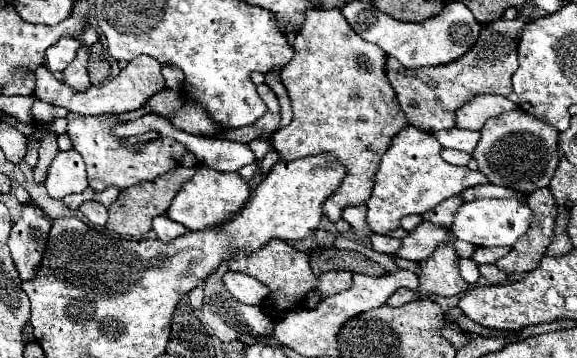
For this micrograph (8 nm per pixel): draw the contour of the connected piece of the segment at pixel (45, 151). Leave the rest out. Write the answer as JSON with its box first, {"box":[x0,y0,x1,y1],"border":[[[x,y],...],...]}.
{"box":[35,122,59,182],"border":[[[51,122],[47,124],[41,124],[41,142],[39,142],[39,162],[37,162],[37,168],[35,168],[35,182],[43,182],[45,176],[47,176],[47,170],[49,170],[49,164],[51,160],[55,158],[55,154],[59,152],[57,148],[57,134],[45,130],[45,126],[49,126]]]}

